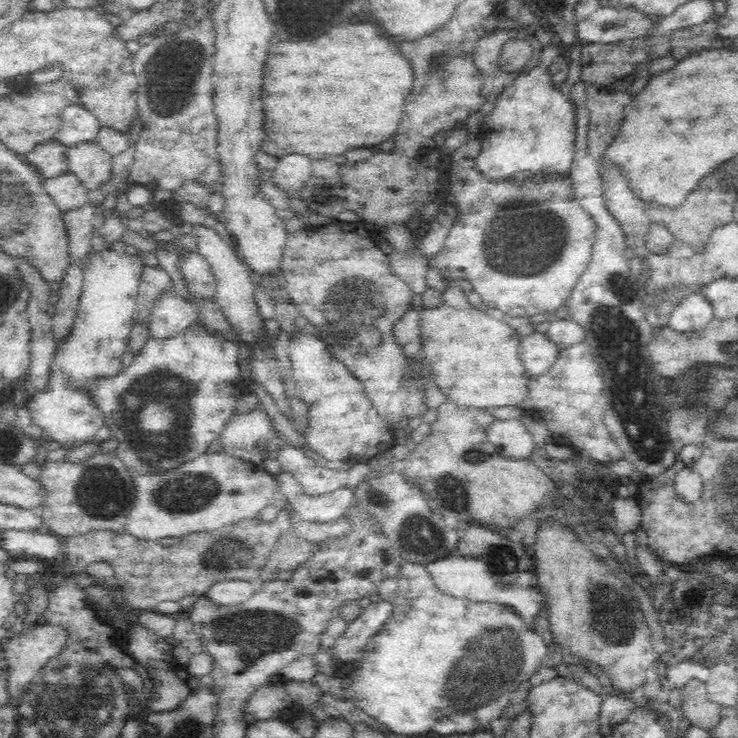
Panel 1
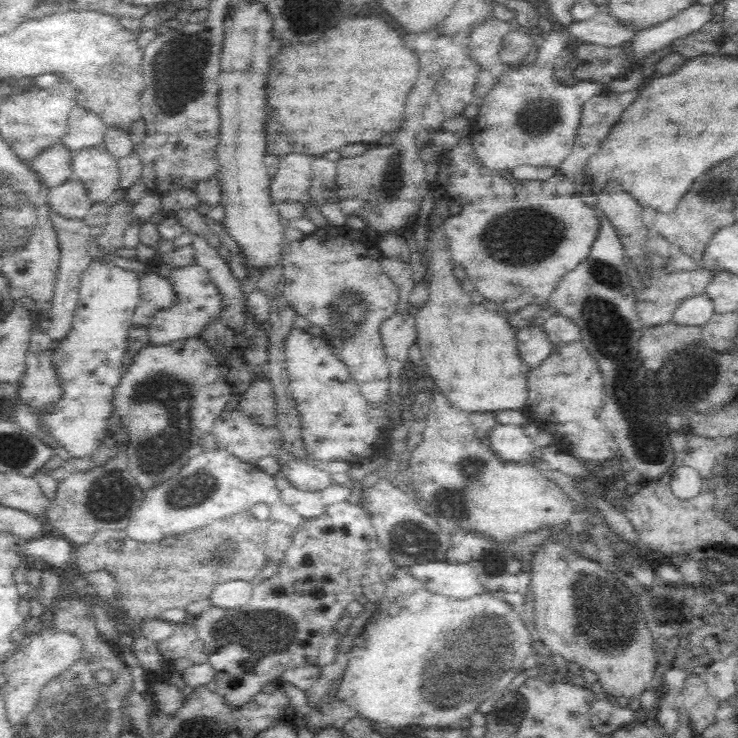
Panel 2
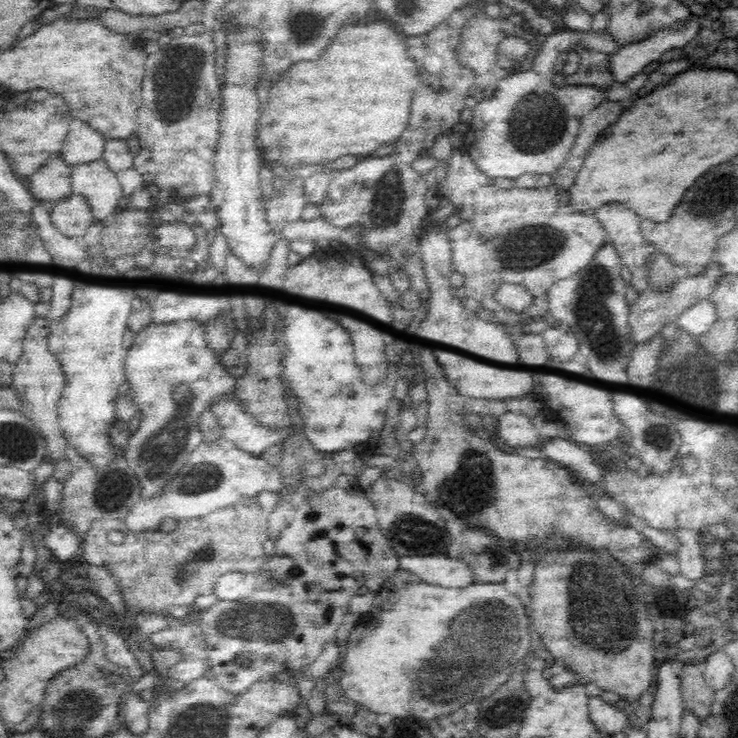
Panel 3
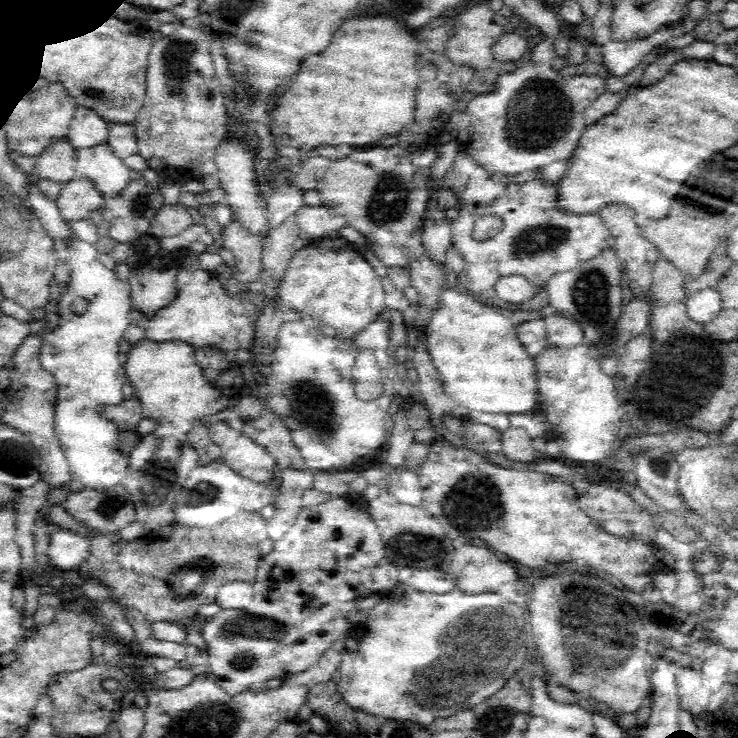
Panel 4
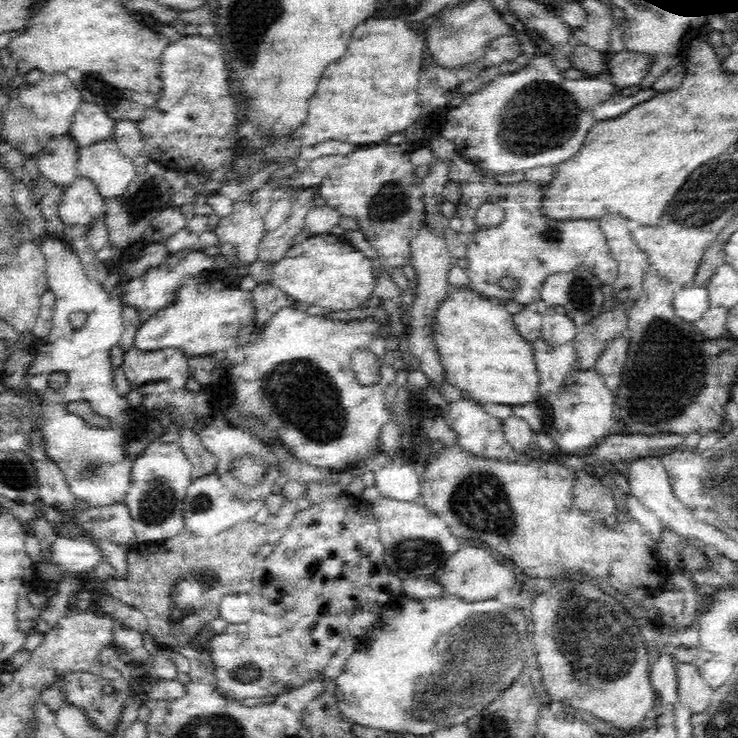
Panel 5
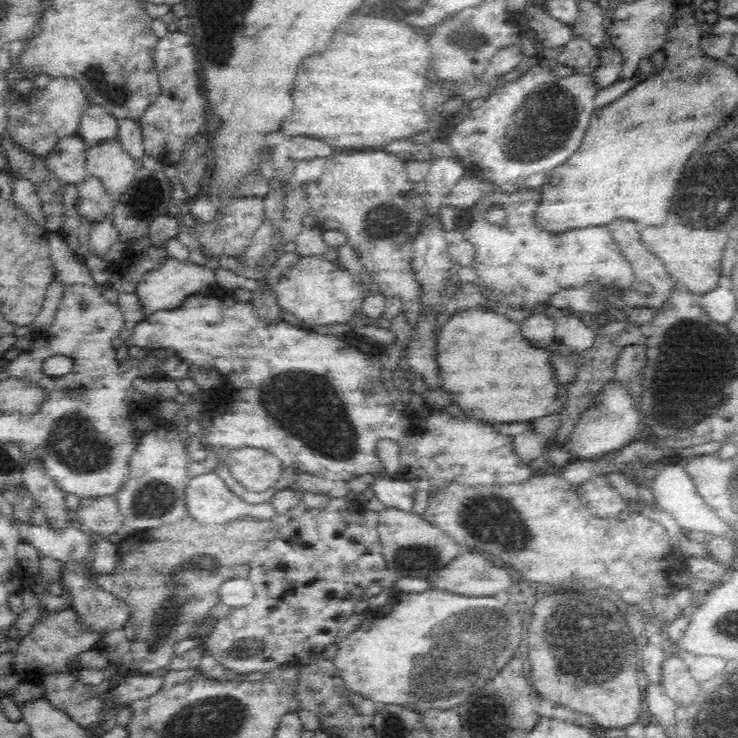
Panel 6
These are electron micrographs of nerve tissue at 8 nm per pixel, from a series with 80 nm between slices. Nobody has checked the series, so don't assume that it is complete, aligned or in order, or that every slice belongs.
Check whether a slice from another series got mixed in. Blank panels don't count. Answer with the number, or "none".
none

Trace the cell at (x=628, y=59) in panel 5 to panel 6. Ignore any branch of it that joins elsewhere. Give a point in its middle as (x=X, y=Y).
(x=611, y=62)

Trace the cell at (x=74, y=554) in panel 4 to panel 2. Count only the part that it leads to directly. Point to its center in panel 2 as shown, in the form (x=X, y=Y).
(x=53, y=549)

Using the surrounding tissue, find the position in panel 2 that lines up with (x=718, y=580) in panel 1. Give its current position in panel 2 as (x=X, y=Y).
(x=717, y=577)

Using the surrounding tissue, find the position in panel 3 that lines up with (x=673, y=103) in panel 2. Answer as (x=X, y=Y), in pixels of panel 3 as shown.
(x=672, y=112)

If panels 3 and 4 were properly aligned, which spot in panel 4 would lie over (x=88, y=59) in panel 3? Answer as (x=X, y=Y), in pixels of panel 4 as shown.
(x=90, y=47)

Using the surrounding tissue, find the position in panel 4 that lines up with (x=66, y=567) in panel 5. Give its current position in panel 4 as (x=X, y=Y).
(x=61, y=560)

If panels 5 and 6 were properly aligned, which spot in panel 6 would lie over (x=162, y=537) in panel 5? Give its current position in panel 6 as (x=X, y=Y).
(x=154, y=524)

